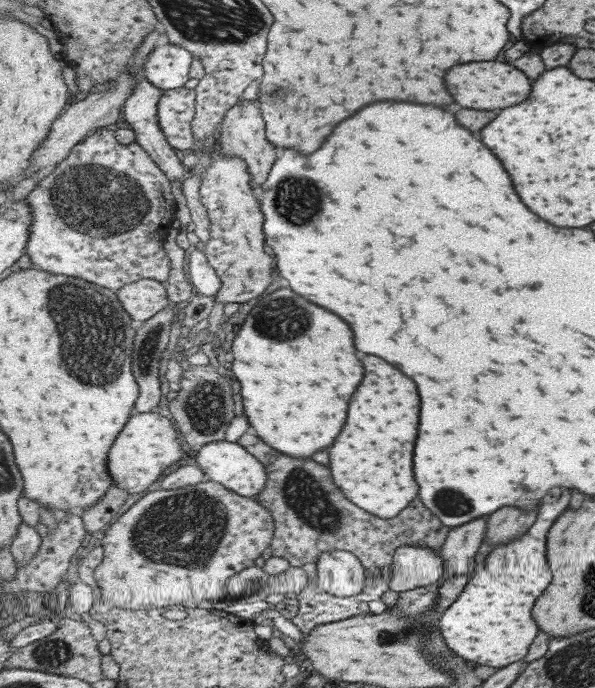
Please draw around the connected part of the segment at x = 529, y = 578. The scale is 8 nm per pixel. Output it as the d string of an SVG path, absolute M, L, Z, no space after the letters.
M551 490L543 500L535 524L519 540L495 546L487 556L487 574L475 576L459 602L455 602L443 616L441 628L451 650L471 664L497 669L523 661L531 644L539 636L539 626L533 618L537 598L553 582L551 566L547 562L548 534L555 520L569 508L569 490Z

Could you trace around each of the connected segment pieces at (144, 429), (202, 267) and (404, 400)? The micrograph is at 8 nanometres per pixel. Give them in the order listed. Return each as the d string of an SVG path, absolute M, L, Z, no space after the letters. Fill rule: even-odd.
M156 410L133 414L110 451L109 465L114 485L131 494L139 494L145 492L151 484L155 484L161 476L165 476L163 472L185 456L175 425L173 419L169 420Z
M191 248L189 252L188 275L194 290L205 296L214 297L223 286L221 277L209 264L205 251L196 248Z
M367 356L363 364L367 366L363 386L359 386L359 394L355 394L355 402L351 402L351 414L347 418L343 434L339 436L339 442L335 442L335 446L329 450L331 470L335 474L337 486L357 506L379 518L395 518L419 496L419 484L413 472L413 450L419 436L421 416L419 390L417 384L407 374L403 374L399 368L395 368L383 358Z

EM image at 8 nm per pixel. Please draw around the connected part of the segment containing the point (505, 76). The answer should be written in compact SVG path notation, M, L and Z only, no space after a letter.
M471 62L463 66L455 66L447 74L447 88L455 96L455 100L465 108L475 110L503 110L509 106L517 106L525 102L533 92L531 78L519 68L503 62Z

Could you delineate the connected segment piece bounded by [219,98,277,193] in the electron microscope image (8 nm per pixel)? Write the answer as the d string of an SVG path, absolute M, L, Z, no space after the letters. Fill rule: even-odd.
M241 98L238 105L229 110L220 134L219 149L222 149L227 156L239 156L247 162L249 175L253 179L254 190L259 193L259 188L267 182L277 160L276 146L267 137L266 120L262 116L259 102Z

